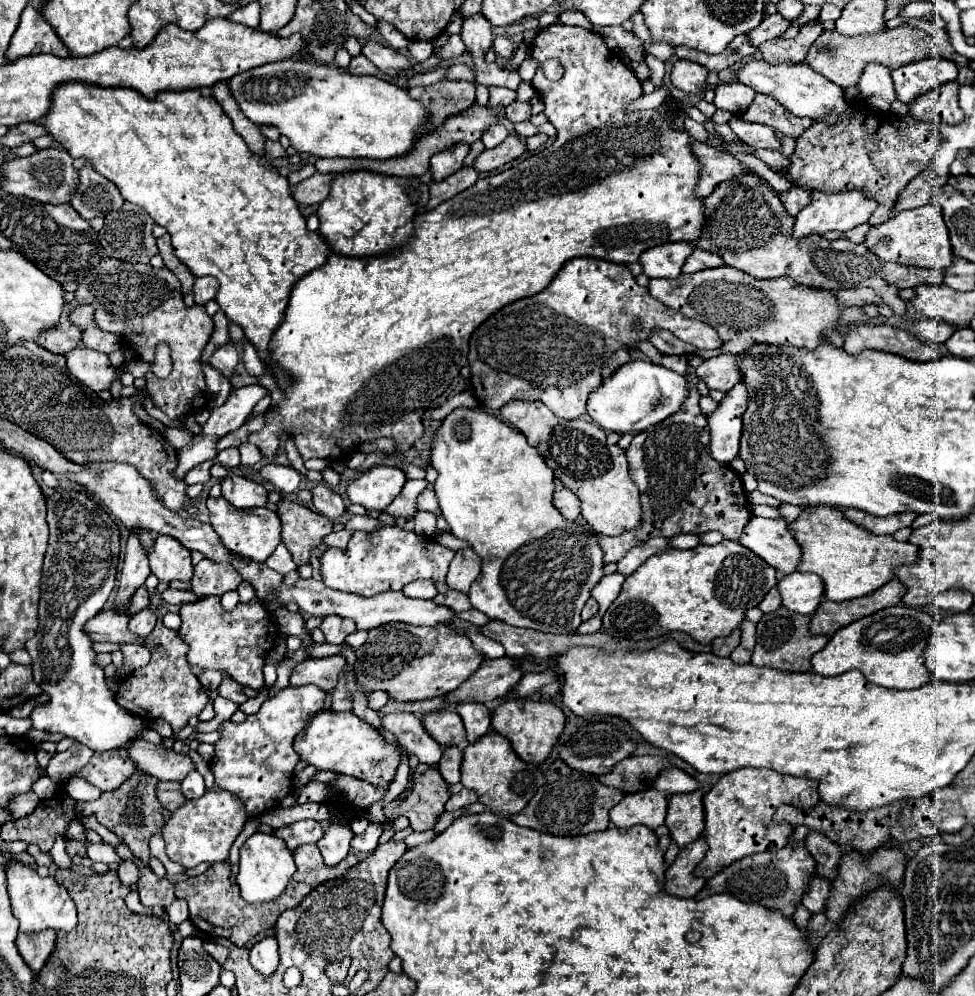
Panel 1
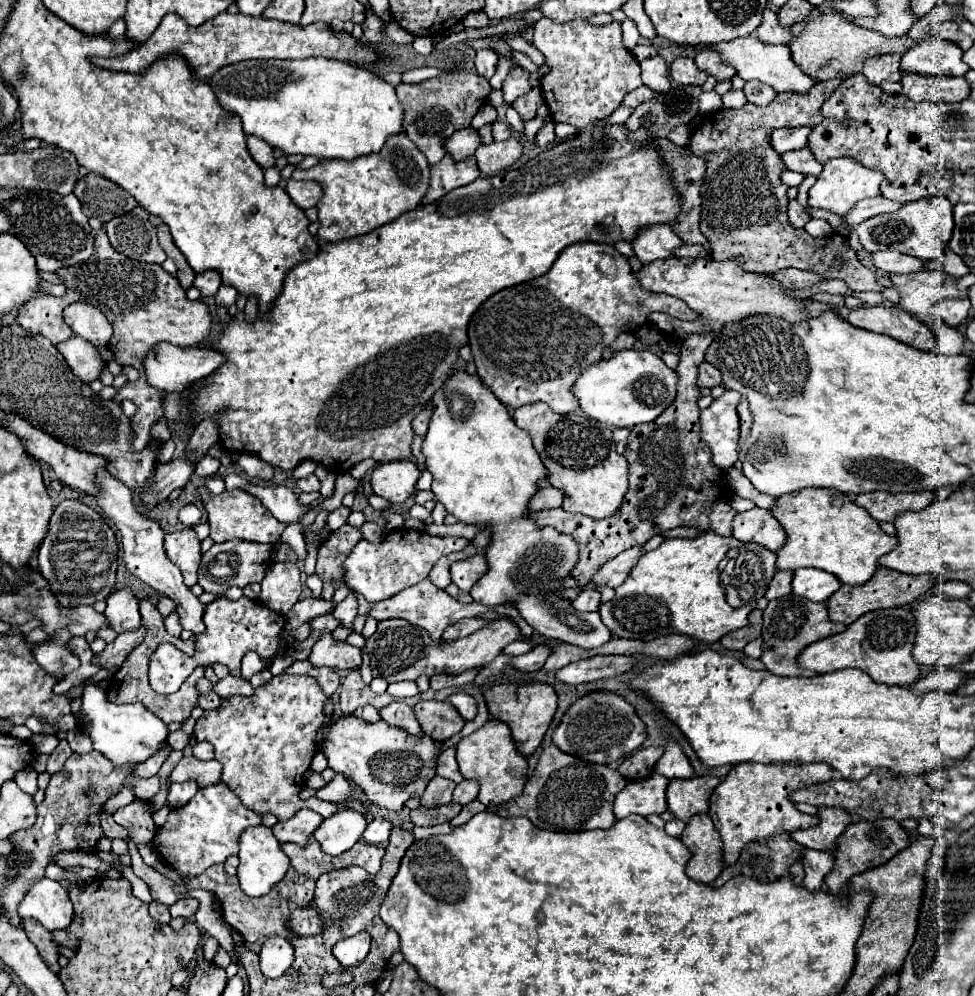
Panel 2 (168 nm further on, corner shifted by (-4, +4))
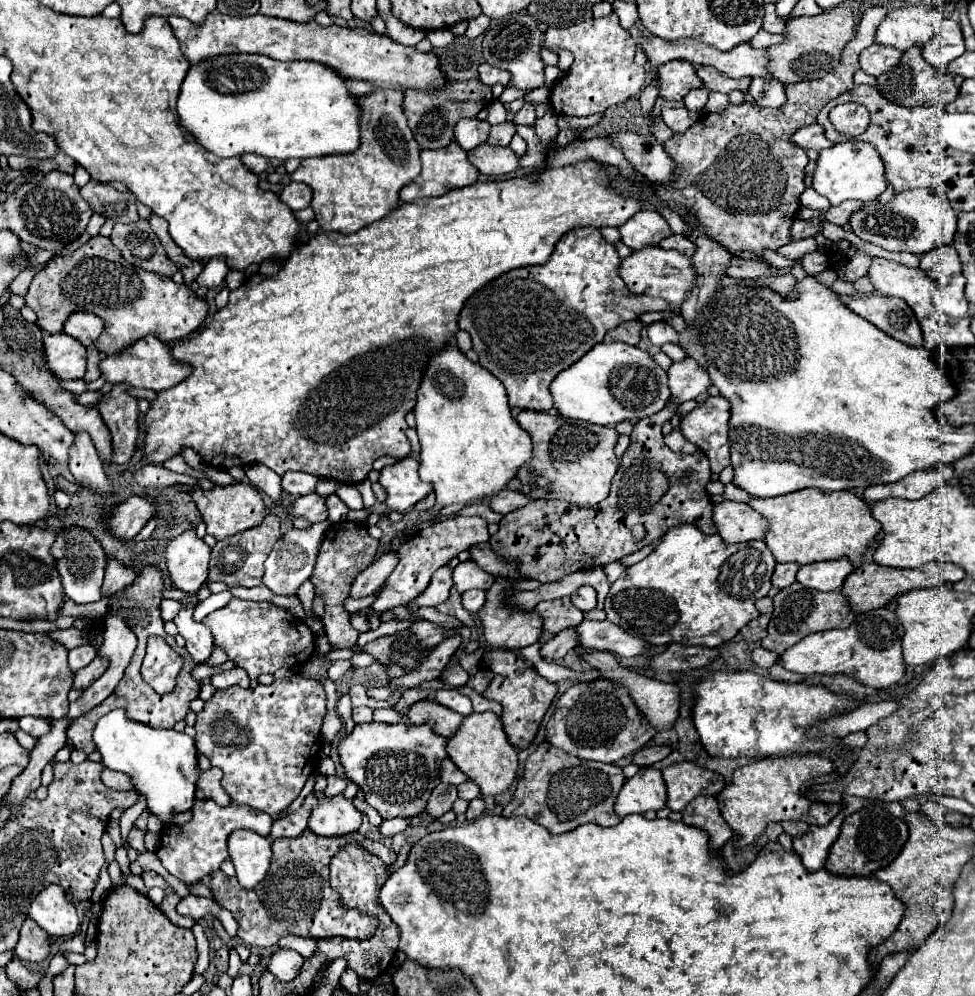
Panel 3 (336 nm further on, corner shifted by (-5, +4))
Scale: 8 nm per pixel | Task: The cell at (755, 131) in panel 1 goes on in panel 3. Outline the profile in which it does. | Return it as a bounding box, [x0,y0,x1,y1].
[791,124,833,152]

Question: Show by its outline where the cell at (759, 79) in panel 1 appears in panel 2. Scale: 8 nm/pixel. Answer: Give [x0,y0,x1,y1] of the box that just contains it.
[716,36,816,94]

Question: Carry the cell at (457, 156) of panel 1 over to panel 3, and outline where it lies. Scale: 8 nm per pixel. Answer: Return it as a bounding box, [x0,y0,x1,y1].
[455,118,491,150]

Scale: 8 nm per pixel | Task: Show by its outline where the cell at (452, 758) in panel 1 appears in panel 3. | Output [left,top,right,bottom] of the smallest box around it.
[439,758,467,786]

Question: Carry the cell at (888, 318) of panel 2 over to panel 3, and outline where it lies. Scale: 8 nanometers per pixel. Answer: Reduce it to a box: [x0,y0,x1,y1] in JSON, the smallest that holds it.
[847,296,923,346]

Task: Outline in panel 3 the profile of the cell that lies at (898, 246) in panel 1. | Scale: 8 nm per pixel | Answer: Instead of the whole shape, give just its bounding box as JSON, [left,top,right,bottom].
[849,188,957,254]

